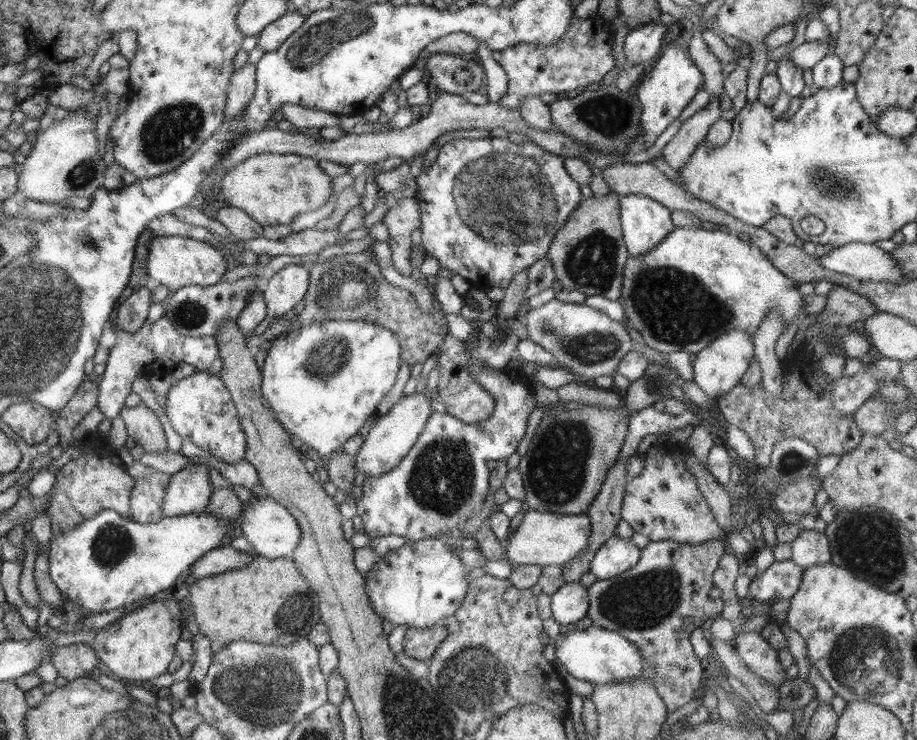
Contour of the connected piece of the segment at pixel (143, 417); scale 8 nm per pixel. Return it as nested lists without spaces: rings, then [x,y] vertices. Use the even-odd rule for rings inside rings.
[[[140,404],[135,408],[124,406],[119,412],[128,436],[132,437],[136,445],[142,446],[145,452],[161,452],[168,448],[164,428],[153,410]]]

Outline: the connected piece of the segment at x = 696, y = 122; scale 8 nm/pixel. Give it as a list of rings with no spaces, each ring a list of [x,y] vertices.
[[[710,96],[709,103],[686,119],[678,133],[661,150],[661,160],[672,170],[682,170],[690,161],[698,144],[704,142],[710,126],[722,118],[720,97]]]

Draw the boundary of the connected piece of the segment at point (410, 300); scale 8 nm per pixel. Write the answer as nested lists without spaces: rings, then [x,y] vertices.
[[[372,251],[332,256],[316,261],[314,268],[309,270],[309,287],[302,300],[304,308],[296,315],[291,328],[298,329],[330,319],[372,322],[387,328],[398,338],[401,365],[412,368],[436,354],[449,334],[443,306],[436,296],[433,297],[434,311],[422,313],[416,297],[409,290],[390,283],[382,276],[378,259]]]

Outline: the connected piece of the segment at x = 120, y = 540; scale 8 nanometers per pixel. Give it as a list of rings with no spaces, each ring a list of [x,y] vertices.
[[[102,510],[96,517],[80,522],[76,528],[66,530],[64,534],[54,534],[48,550],[49,574],[60,594],[67,596],[73,605],[88,610],[87,614],[130,606],[169,594],[182,582],[182,574],[186,575],[202,555],[224,546],[224,540],[231,541],[232,525],[214,518],[214,514],[208,511],[162,518],[158,523],[137,523],[114,510]]]

